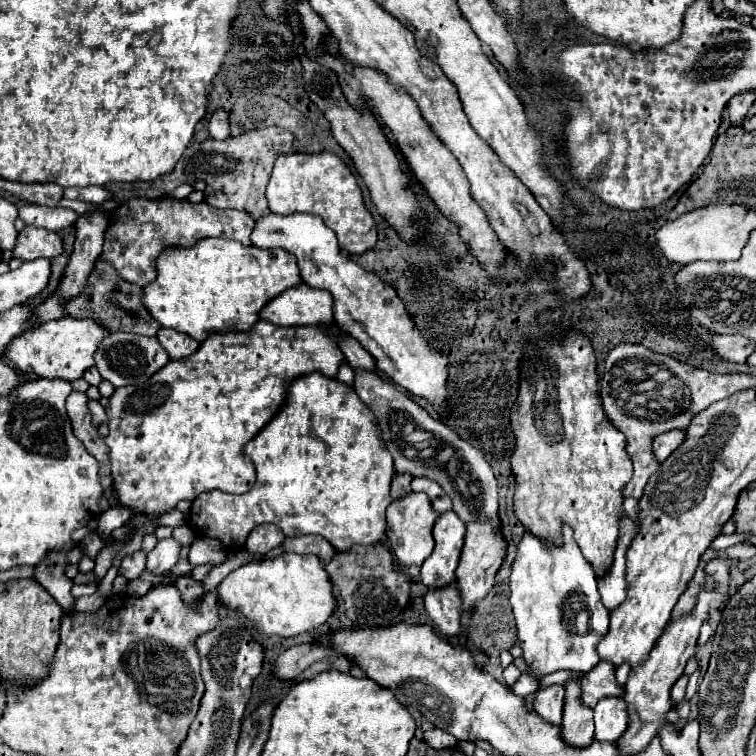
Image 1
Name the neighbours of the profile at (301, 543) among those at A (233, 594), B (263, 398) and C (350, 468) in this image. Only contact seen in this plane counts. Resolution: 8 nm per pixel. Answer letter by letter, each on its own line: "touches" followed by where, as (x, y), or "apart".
A: touches (306, 553)
B: apart
C: touches (315, 534)

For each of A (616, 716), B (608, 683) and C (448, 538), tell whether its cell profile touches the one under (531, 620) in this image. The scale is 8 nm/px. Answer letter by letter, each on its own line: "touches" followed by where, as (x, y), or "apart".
A: apart
B: touches (592, 668)
C: apart

